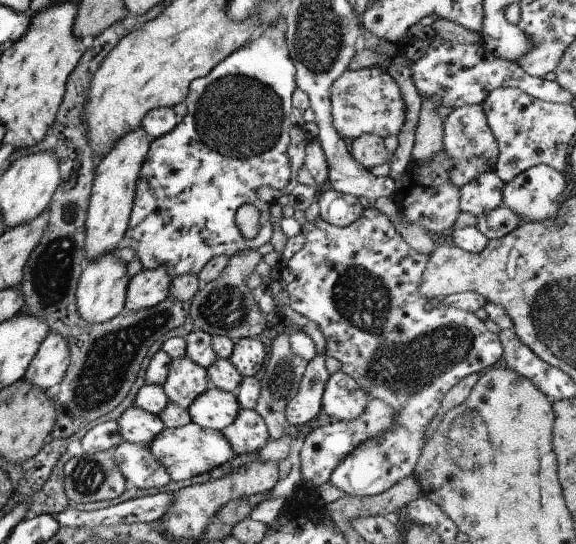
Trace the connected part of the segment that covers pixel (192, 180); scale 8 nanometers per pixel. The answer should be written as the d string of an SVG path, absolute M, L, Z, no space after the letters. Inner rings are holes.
M285 17L278 19L276 23L266 26L266 29L250 42L248 47L242 47L235 52L232 52L228 57L225 57L220 63L217 63L204 77L196 78L188 85L186 97L183 99L186 105L186 114L182 120L177 123L168 133L153 139L149 142L146 157L142 162L142 167L138 171L138 179L136 179L135 190L133 193L133 207L128 219L127 228L119 243L119 248L127 247L138 257L141 263L141 269L156 269L156 267L163 266L170 278L190 274L197 275L197 273L204 267L204 264L212 257L219 255L226 255L232 257L234 253L240 251L248 251L248 249L258 249L261 245L270 241L270 234L272 233L272 225L269 218L268 207L270 204L264 204L258 197L256 197L256 189L261 185L270 186L275 190L281 190L290 179L290 163L288 163L288 149L289 143L289 129L293 126L290 124L288 117L290 117L291 95L295 87L295 67L288 53L288 47L285 43L285 32L278 29L278 24L284 23ZM244 204L252 204L260 213L258 219L258 233L250 239L244 239L240 235L240 231L234 225L234 213L236 209Z

